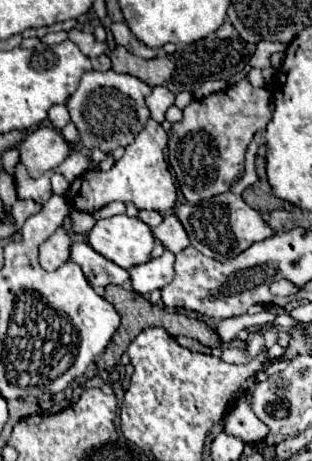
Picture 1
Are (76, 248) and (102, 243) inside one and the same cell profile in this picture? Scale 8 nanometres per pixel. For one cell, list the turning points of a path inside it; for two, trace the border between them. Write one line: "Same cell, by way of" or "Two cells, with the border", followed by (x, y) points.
Two cells, with the border (88, 242), (105, 259), (109, 259), (109, 261), (113, 261), (119, 267), (128, 270)

